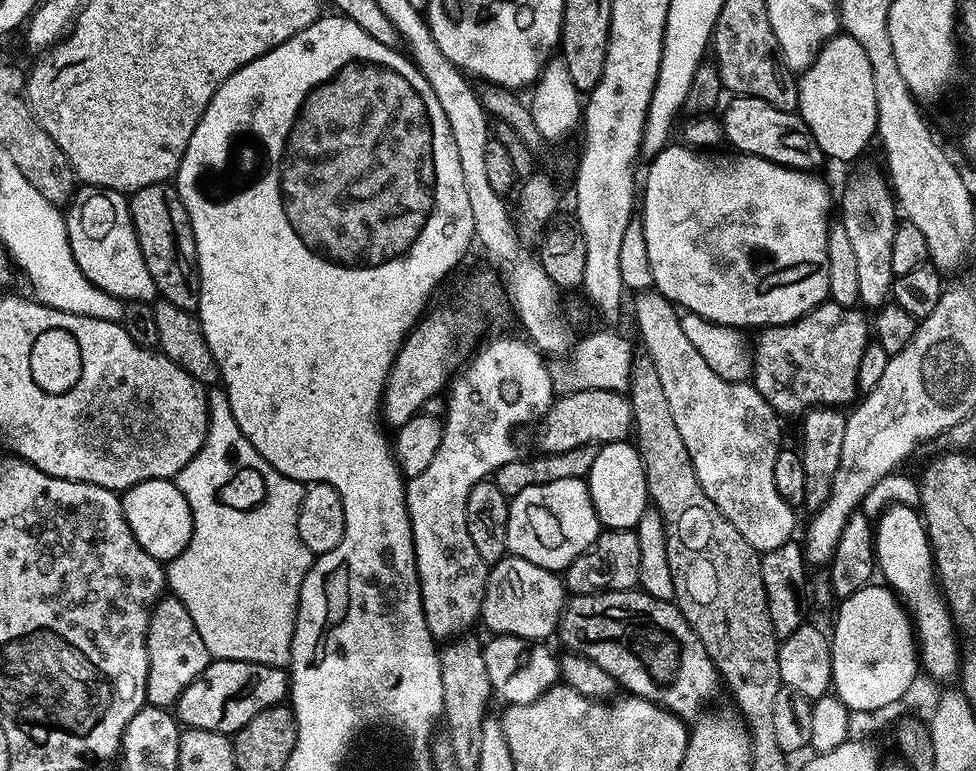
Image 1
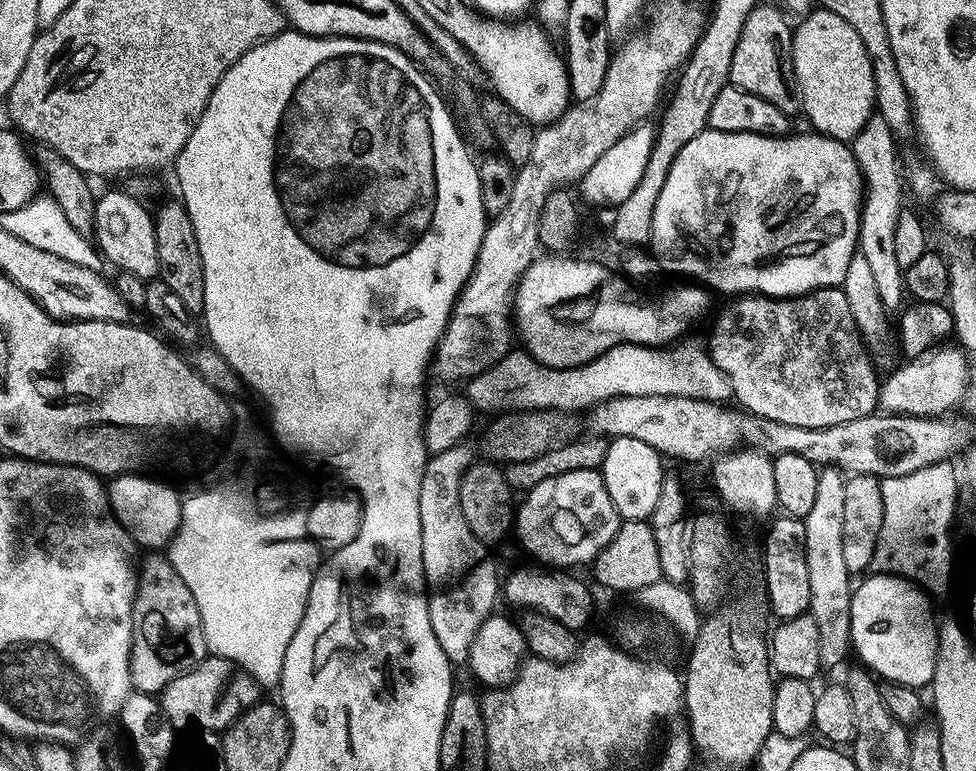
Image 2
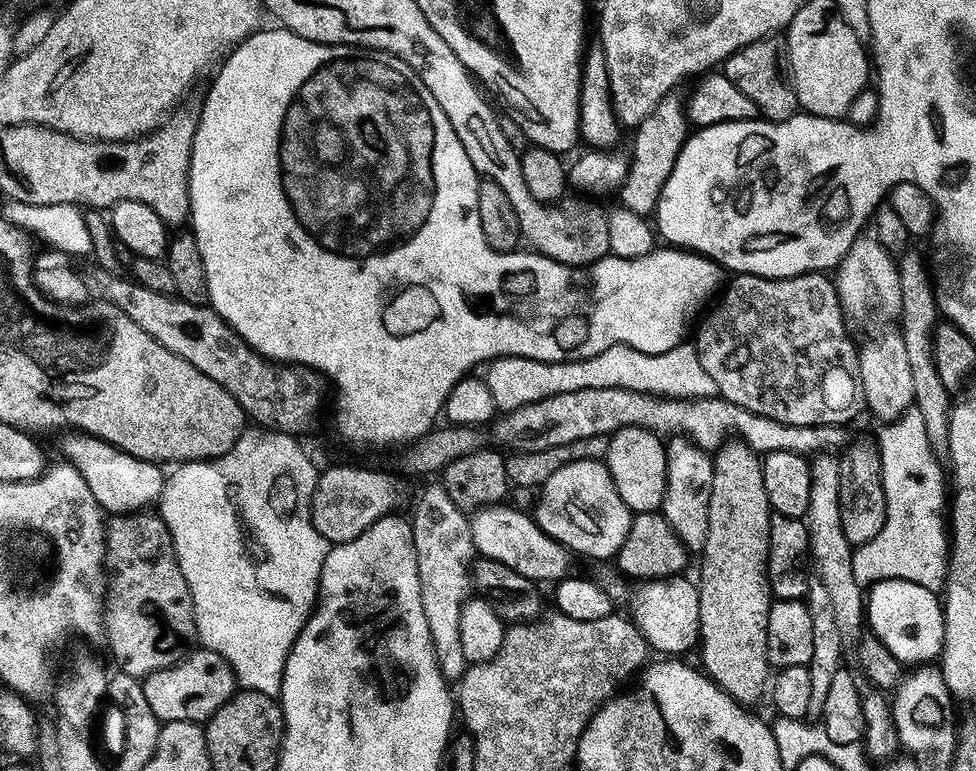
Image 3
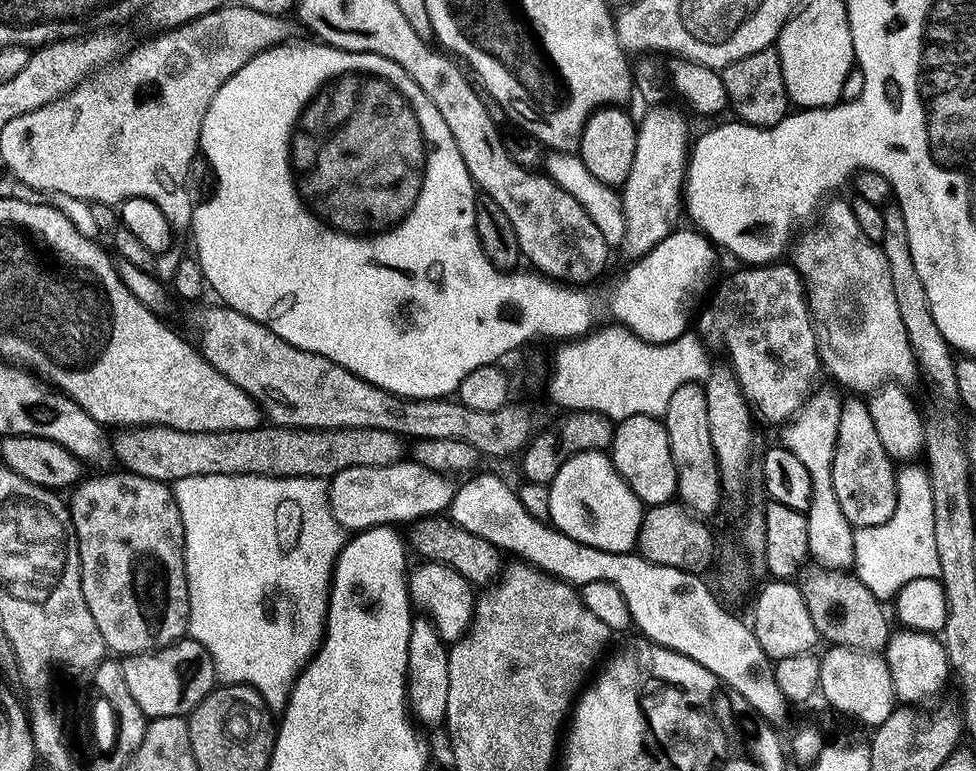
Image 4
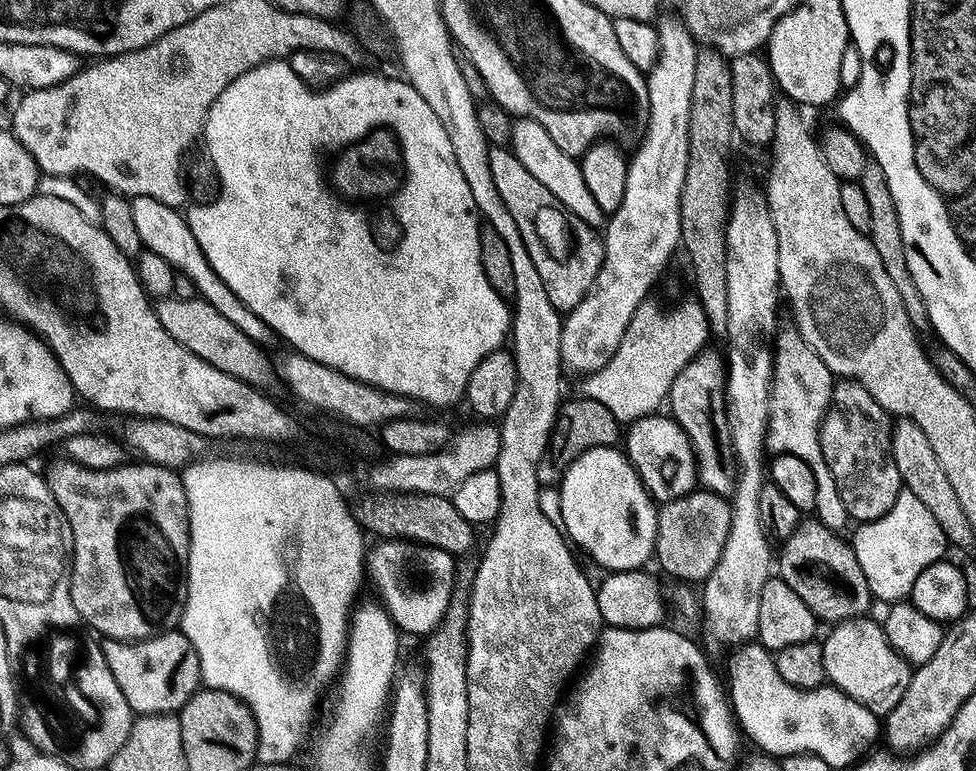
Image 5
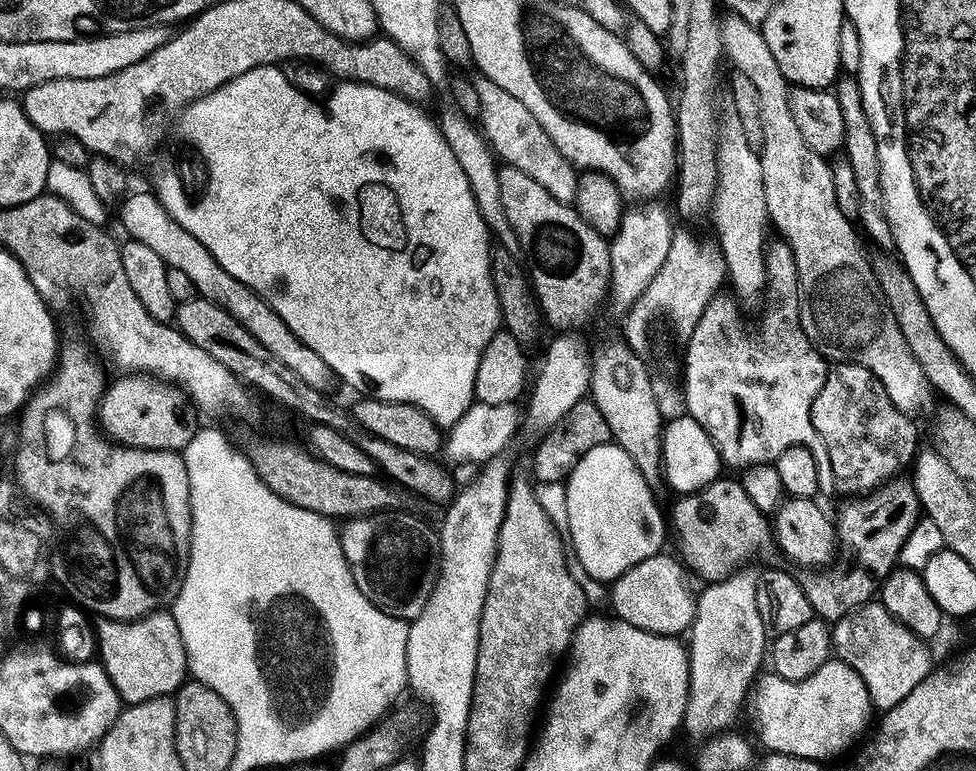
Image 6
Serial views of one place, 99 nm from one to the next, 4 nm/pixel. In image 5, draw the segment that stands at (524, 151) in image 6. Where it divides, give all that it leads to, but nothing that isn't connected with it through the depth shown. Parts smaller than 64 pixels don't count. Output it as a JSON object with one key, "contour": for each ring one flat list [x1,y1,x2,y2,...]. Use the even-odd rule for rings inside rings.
{"contour":[[513,119,510,151,526,170,530,170,530,174,534,174,534,178,538,178,538,182,542,182,542,186,546,186,546,190,550,190,550,194,554,194,554,198,558,198,558,202,562,202,566,210,570,210,570,214,574,214,574,218,582,218,582,222,597,230,605,227,606,214,582,179,579,159,566,154,566,150,558,150,554,138,550,138,536,120]]}

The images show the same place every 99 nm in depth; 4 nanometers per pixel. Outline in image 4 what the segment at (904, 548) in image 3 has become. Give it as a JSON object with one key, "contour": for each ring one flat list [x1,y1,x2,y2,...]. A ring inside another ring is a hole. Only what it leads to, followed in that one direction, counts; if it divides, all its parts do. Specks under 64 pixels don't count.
{"contour":[[905,463,896,473,894,514,890,514,890,518,881,525,855,529,854,574,862,586,866,586,866,590,870,590,870,594,882,602,895,601,902,586,906,586,906,582,914,582,914,578,939,577,931,480,919,463]]}

